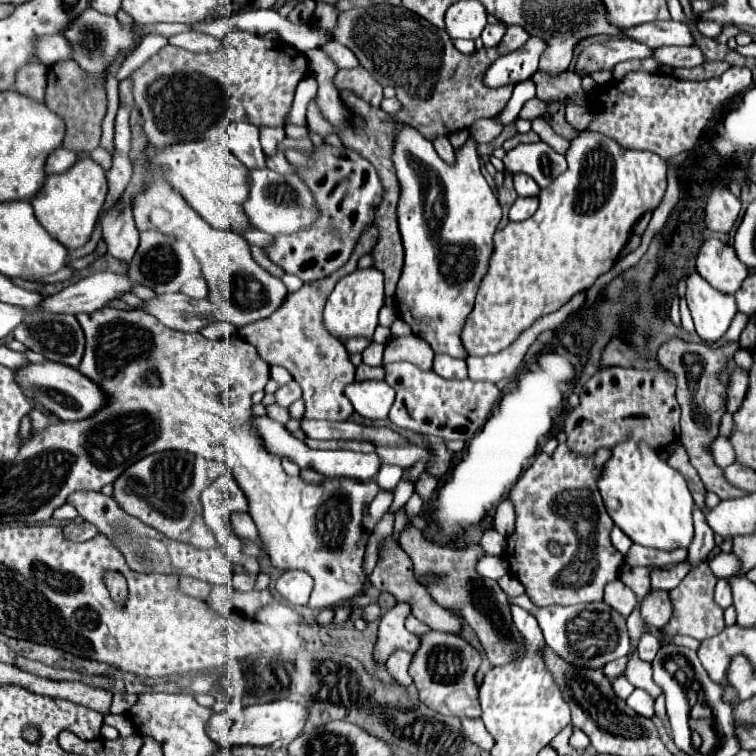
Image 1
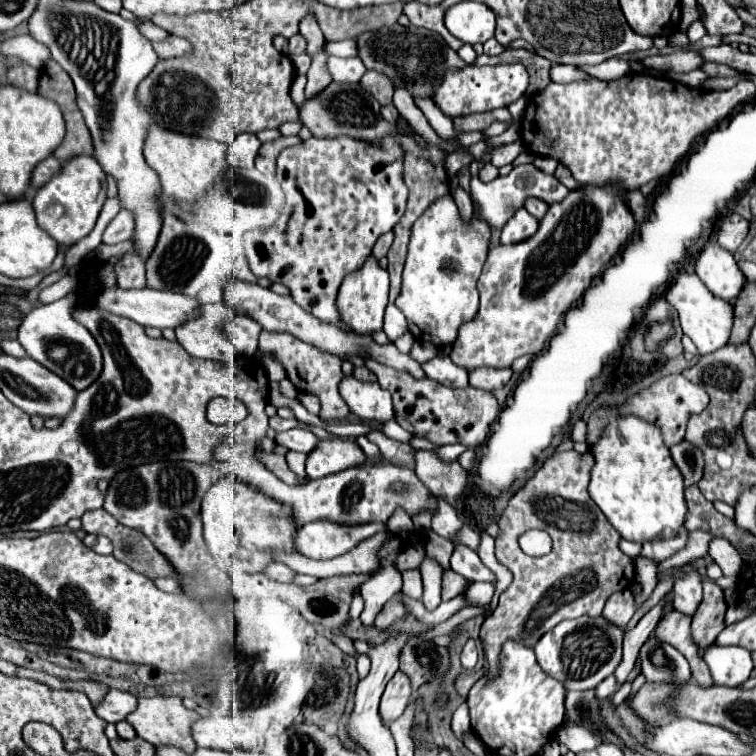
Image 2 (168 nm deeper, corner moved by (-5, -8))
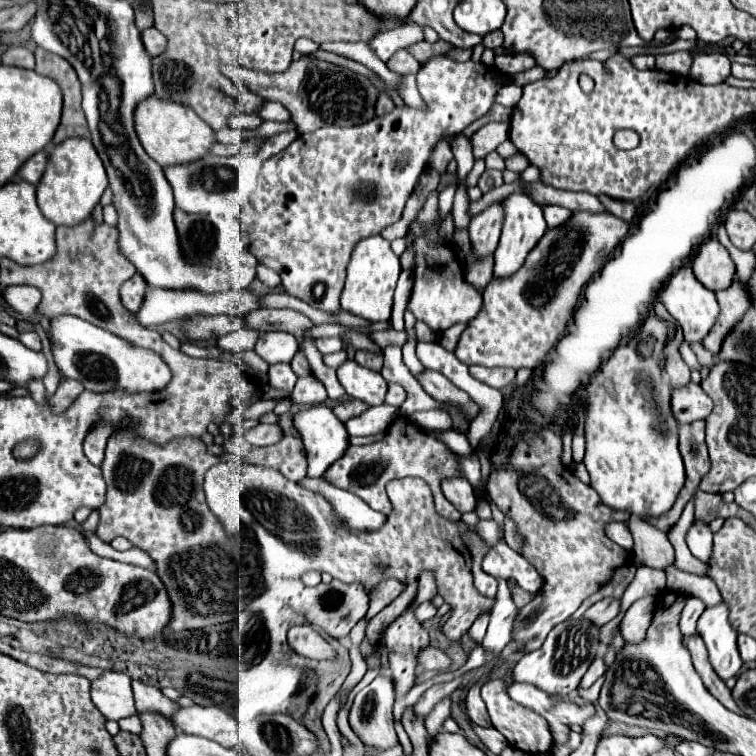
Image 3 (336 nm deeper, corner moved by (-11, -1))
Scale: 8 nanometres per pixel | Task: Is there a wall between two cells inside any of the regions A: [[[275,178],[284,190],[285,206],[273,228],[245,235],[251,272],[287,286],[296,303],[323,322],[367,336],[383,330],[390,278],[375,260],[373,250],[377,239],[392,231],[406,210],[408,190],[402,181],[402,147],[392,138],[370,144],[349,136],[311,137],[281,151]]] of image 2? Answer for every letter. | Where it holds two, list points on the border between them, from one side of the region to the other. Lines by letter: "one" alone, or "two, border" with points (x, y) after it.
A: two, border (372, 255), (340, 283), (335, 297), (335, 308), (339, 321), (348, 329)

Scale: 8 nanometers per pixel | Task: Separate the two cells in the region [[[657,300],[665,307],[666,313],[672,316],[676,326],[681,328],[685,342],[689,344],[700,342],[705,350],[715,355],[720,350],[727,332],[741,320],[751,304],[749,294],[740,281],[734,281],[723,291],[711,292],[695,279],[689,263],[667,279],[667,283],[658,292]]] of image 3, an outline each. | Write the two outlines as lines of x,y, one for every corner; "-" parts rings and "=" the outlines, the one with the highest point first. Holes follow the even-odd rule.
689,263
676,270
675,274
667,279
667,283
658,292
657,300
665,307
666,313
672,316
676,326
681,328
684,341
689,344
700,342
710,333
720,311
716,293
707,290
703,284
695,279
=
734,281
729,288
716,292
716,299
720,307
717,321
711,327
710,333
700,340
701,346
715,355
727,332
741,320
751,304
749,294
740,281

